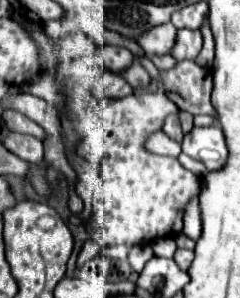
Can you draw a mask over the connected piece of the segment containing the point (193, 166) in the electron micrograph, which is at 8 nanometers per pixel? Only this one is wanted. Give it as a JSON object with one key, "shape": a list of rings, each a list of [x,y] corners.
{"shape":[[[184,153],[178,157],[178,161],[180,161],[180,163],[182,163],[182,165],[188,169],[188,171],[196,173],[198,177],[204,177],[204,175],[208,173],[208,171],[206,171],[206,167],[202,167],[202,165],[200,165],[196,159],[190,159],[190,157],[188,157],[188,155],[184,155]]]}

